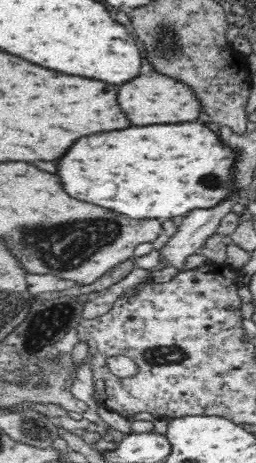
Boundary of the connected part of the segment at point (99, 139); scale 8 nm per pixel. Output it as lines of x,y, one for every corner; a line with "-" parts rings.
199,123
127,127
111,133
95,133
75,141
75,145
71,145
71,149
57,161
57,175
63,183
63,191
67,191
71,197
83,195
77,199
87,199
89,203
113,209
131,219
177,217
189,213
191,209
206,210
236,192
231,169
236,164
237,156
238,151
223,147
219,137
209,127

